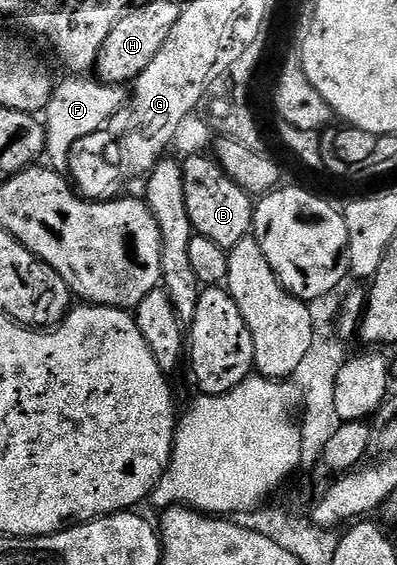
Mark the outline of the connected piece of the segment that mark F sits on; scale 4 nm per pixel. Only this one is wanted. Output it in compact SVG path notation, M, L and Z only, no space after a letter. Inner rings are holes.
M69 77L69 80L60 84L58 82L52 88L50 101L43 110L43 119L46 131L45 155L56 172L66 172L73 146L81 139L98 133L115 112L124 106L123 91L120 86L108 86L85 77Z

